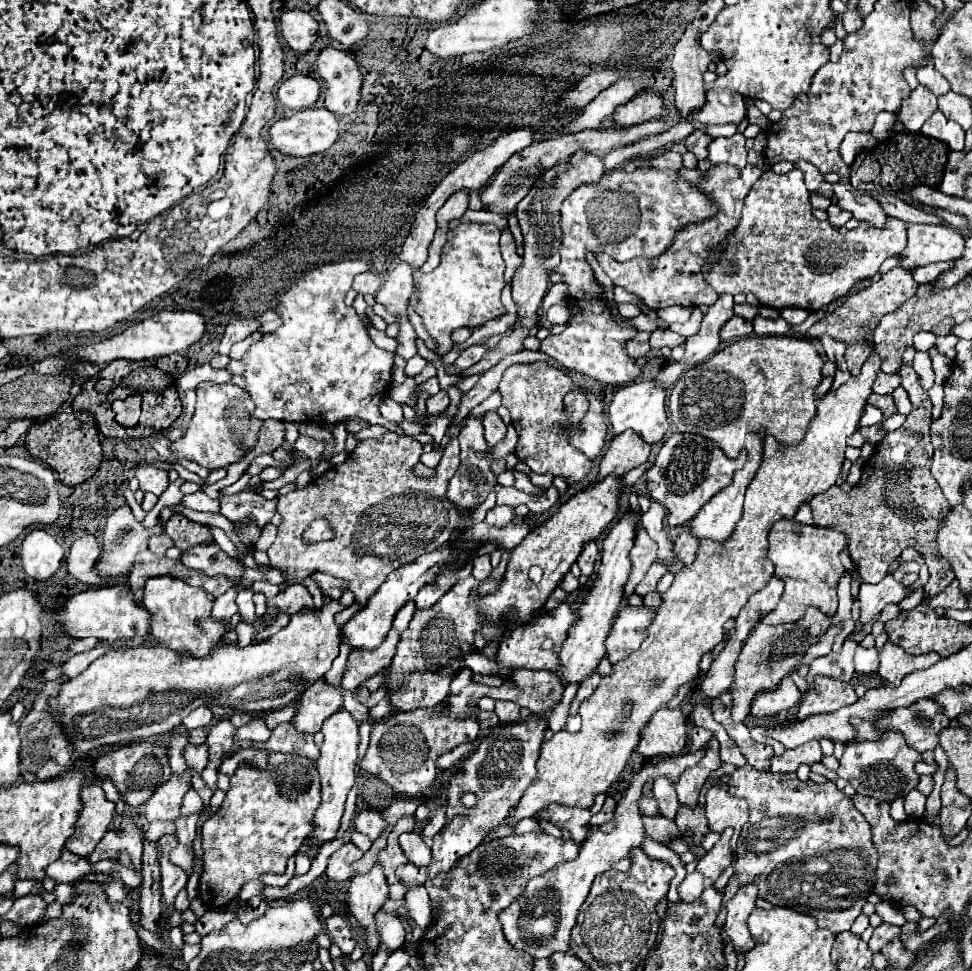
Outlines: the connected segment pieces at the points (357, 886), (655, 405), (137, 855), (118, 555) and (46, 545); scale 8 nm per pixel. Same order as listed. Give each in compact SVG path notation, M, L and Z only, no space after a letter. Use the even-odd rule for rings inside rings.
M374 865L366 875L354 875L348 887L348 909L358 919L360 925L368 929L368 951L378 951L378 935L374 925L374 915L380 911L388 897L388 883L382 873L382 865Z
M646 379L646 381L638 381L638 383L622 387L614 395L608 407L608 421L610 421L610 429L614 435L624 433L626 429L632 429L640 433L646 443L662 441L670 429L670 423L666 417L666 389L660 387L656 379Z
M122 813L120 817L122 817L120 829L110 827L110 831L96 845L96 851L88 857L88 861L96 863L106 857L118 859L122 851L128 851L134 871L140 873L140 869L142 869L142 829L134 823L134 819L130 815Z
M124 501L122 505L118 505L110 517L106 519L106 527L104 527L104 535L102 535L102 557L98 559L98 565L96 565L96 573L106 581L108 577L110 579L120 579L124 575L130 573L132 565L134 565L134 557L148 549L148 539L152 535L162 535L164 533L164 521L158 517L156 525L146 529L140 521L134 519L132 511L130 511L130 505ZM140 549L140 551L138 551Z
M32 529L22 541L22 567L32 579L44 581L52 577L58 571L62 557L64 549L44 529Z

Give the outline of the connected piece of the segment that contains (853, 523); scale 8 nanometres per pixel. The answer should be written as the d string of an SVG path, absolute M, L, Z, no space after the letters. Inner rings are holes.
M910 365L900 367L898 373L914 407L910 417L906 417L906 425L888 433L882 443L876 445L876 451L862 467L862 479L850 493L833 485L825 493L816 495L810 505L818 527L838 529L850 539L850 559L866 583L882 581L900 551L912 547L924 557L930 571L930 579L924 585L924 597L934 597L954 581L950 565L936 549L938 521L946 515L950 505L946 505L946 497L942 497L938 483L930 473L934 453L930 443L932 403L918 385L918 377Z

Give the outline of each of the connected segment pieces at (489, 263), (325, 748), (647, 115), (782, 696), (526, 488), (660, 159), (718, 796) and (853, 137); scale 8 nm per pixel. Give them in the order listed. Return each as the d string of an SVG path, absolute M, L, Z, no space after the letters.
M464 223L458 225L454 231L454 241L452 247L442 255L440 265L432 273L422 273L414 271L414 283L420 289L420 303L416 307L418 315L424 319L424 325L430 333L430 337L438 343L436 353L444 355L452 349L452 339L450 333L458 327L480 327L486 321L500 317L506 313L502 301L500 301L500 291L504 287L504 261L500 255L500 229L496 225L480 225L480 223Z
M342 707L338 713L330 715L324 723L322 723L322 735L324 735L324 743L320 747L322 755L316 763L318 773L320 773L320 783L322 783L322 803L314 813L314 825L318 827L312 835L310 835L310 857L314 857L314 847L322 845L324 841L330 841L336 837L336 831L340 827L340 819L344 813L344 803L346 803L346 795L354 785L354 777L356 777L356 759L358 759L358 743L360 743L360 733L358 733L360 723Z
M642 91L614 111L614 123L616 127L632 127L650 119L660 119L662 109L664 103L658 93Z
M782 677L774 691L764 691L752 699L750 715L766 717L766 715L784 715L800 697L798 687L790 677Z
M514 471L514 477L516 477L514 487L516 487L516 489L520 489L520 491L524 491L524 493L534 493L534 495L538 495L538 493L542 493L542 491L544 491L544 489L534 487L534 485L530 483L530 479L528 479L528 475L526 475L526 473Z
M668 151L668 153L662 153L658 157L652 159L652 167L656 169L672 169L672 171L680 171L682 169L682 157L674 151Z
M714 785L706 793L706 817L710 831L722 833L726 827L738 831L748 821L748 803Z
M848 133L840 145L840 155L844 163L852 165L852 161L860 151L874 149L874 147L876 147L876 139L872 133Z

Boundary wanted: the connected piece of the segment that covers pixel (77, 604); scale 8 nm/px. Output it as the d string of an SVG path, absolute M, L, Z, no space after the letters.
M124 583L112 587L94 587L70 597L62 613L58 615L58 621L64 625L64 631L70 637L76 639L96 637L100 641L106 641L108 645L112 645L118 639L134 639L150 635L150 611L134 601L130 585Z

